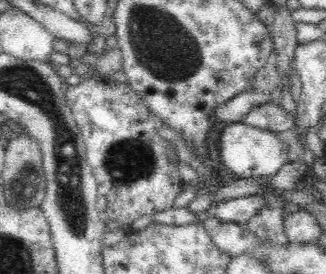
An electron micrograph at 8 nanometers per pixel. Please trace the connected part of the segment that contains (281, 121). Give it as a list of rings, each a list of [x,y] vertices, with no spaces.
[[[264,102],[264,104],[258,104],[258,106],[250,108],[240,118],[240,121],[246,125],[258,127],[266,132],[287,135],[288,130],[294,124],[294,117],[280,104]]]

